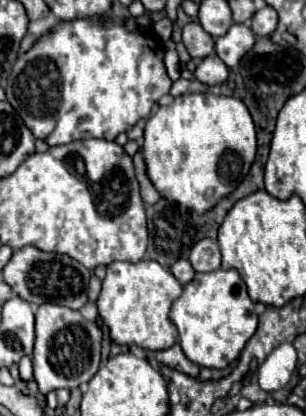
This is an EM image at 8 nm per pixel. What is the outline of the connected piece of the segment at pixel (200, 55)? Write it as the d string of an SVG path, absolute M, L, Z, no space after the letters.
M188 23L182 29L182 43L192 59L204 59L214 51L214 39L202 29L200 23Z

